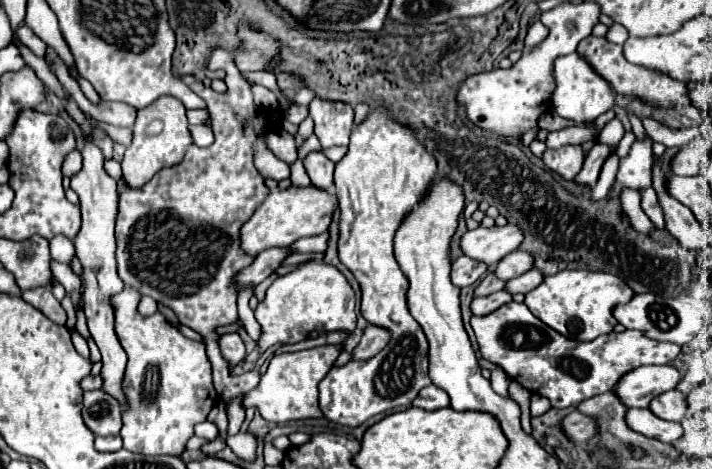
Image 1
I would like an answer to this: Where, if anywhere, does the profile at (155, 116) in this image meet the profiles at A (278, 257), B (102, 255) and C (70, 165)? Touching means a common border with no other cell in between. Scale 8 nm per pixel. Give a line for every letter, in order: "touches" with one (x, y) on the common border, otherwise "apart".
A: apart
B: touches (131, 138)
C: apart

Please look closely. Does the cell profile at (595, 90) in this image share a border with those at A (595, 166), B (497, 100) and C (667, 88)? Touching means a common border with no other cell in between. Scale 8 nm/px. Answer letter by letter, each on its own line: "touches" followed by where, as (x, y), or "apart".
A: apart
B: touches (552, 70)
C: touches (596, 71)

